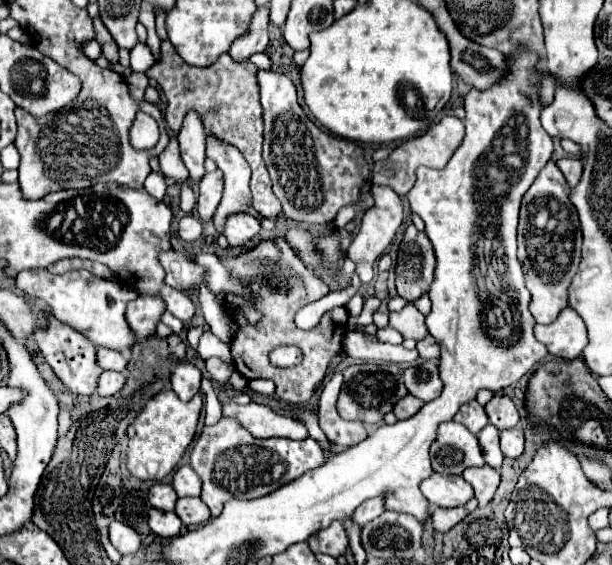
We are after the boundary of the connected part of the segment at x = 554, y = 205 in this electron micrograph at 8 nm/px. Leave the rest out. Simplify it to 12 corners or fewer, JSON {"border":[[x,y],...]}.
{"border":[[554,161],[522,199],[518,261],[536,323],[568,305],[582,231]]}

